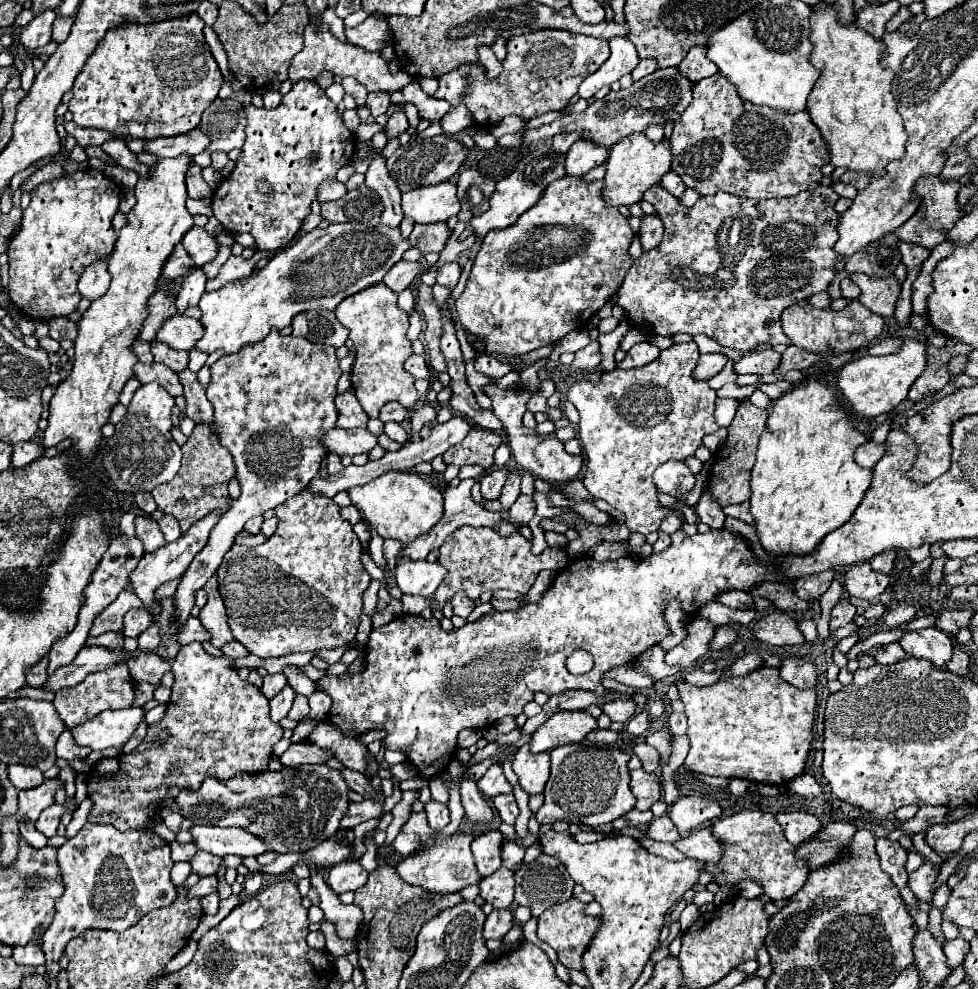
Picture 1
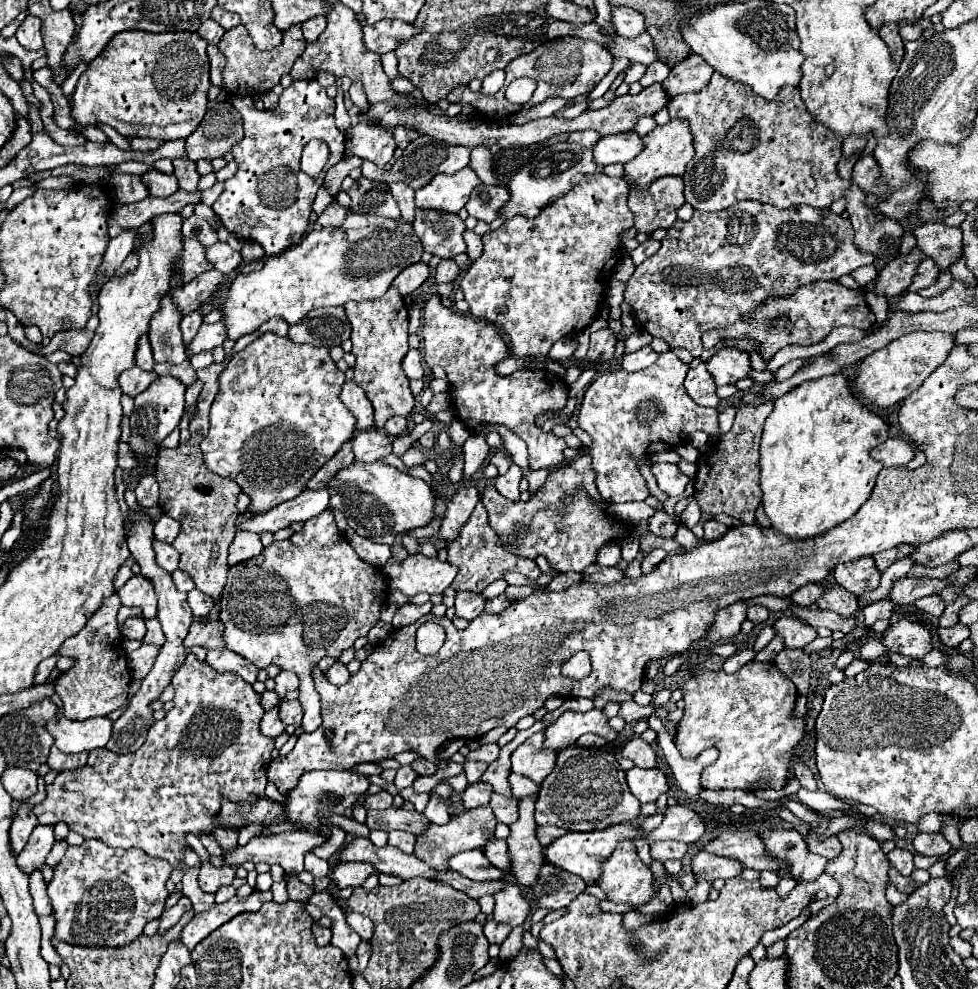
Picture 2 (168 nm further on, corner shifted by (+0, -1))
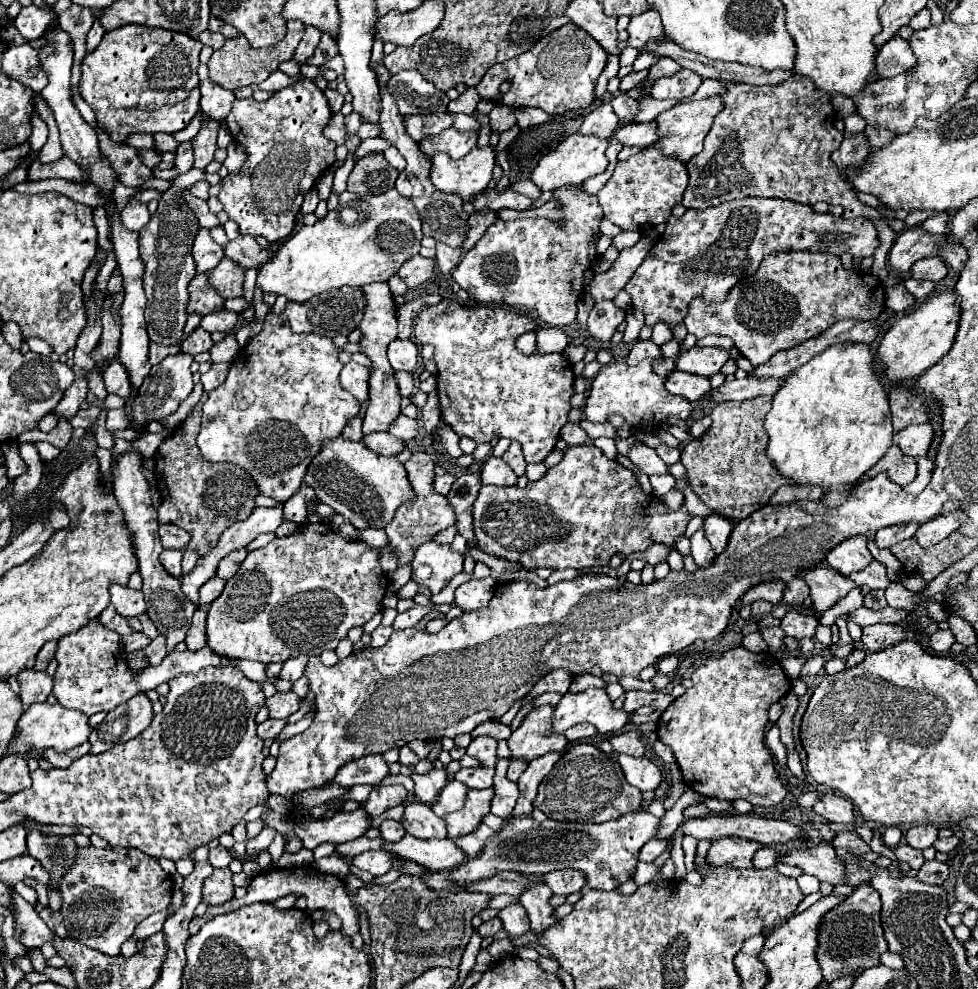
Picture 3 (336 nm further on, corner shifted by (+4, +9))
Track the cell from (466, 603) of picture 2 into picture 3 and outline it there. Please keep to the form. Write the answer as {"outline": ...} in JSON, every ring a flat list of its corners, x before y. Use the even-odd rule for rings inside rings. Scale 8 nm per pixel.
{"outline":[[492,577,480,579,480,581,466,581,456,589,456,599,454,603,462,609,462,611,474,611,474,609,482,609,488,605,488,601,494,595,494,587,496,581]]}

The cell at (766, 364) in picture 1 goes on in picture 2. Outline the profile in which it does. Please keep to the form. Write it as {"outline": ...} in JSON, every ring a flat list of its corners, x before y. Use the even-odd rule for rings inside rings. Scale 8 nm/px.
{"outline":[[722,349,706,361,706,369,716,385,730,385,750,373,750,357,736,349]]}

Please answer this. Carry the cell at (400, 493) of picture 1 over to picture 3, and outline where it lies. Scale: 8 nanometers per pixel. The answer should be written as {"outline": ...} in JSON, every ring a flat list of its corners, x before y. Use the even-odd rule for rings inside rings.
{"outline":[[342,437,322,445,322,451,310,463,304,481,316,491,316,497,322,503,330,505,360,531,372,527,384,529,400,505,416,499,406,469,396,457,376,455,362,441,346,441]]}

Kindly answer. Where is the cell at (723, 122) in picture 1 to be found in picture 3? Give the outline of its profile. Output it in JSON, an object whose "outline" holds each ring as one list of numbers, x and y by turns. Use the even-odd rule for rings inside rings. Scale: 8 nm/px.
{"outline":[[794,73,780,85,748,85,724,83,726,93,720,95,724,109,714,117,712,129,704,139,704,149,686,163,690,181,682,205,692,209,708,209,730,199,742,197,778,197,814,205,826,201,842,205,843,217,872,219,880,237,872,275,880,281,888,277,886,255,896,239,888,219,856,199,856,191,840,175,830,155,840,147,844,133,832,123,832,103,822,91,816,91,812,81]]}

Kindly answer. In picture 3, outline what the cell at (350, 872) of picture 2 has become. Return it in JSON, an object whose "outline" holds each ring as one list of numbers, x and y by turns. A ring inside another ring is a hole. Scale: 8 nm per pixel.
{"outline":[[380,849,380,851,364,851,352,857,352,865,364,871,370,871,372,875,384,875,386,871,390,871,390,857,388,851]]}

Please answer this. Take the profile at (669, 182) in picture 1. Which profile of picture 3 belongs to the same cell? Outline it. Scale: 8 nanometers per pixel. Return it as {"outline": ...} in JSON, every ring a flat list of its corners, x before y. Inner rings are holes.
{"outline":[[644,149,626,161,618,161,610,181,600,189,600,205,604,217,626,231,640,231,646,225,666,223,670,211,682,201,688,185,688,173,684,163,674,157,664,157,658,149]]}

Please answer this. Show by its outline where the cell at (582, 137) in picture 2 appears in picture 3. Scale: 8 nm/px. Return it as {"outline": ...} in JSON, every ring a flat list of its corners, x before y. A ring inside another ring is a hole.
{"outline":[[602,103,592,113,586,115,586,119,582,121,578,133,580,135,596,135,600,139,610,139,614,129,616,129,616,125,618,125,618,117,616,117,612,105]]}

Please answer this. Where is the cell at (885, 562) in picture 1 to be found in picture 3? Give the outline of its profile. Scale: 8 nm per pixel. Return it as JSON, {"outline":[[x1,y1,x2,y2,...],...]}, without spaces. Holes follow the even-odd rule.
{"outline":[[906,523,906,525,892,525,892,527,884,527,876,533,874,537,874,543,880,547,880,549,888,549,904,539,910,539,914,533,916,533,918,525,916,523]]}

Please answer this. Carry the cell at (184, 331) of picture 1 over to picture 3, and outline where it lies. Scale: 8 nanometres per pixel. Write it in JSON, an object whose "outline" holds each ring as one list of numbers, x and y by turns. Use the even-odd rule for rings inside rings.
{"outline":[[216,311,216,313,204,315,200,321,200,327,206,329,208,333,214,333,214,331,230,333,236,325,236,319,238,319,238,315,232,311]]}

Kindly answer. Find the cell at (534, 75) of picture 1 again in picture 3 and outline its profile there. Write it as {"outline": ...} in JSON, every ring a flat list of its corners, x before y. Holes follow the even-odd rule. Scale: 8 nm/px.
{"outline":[[566,23,564,27,552,31,546,37,546,41,538,41,526,53,488,69,484,79,492,73,492,77,494,77,494,101,498,101,502,105,508,105,508,107,540,107,550,115,560,115,560,113,566,113,566,111,572,111,572,109,588,107,594,101,594,85,596,85,596,79,598,79,598,75,602,73,604,67,606,67,606,51,600,47,600,43,594,37,590,37,584,29,580,29,578,25],[504,81,512,81,512,89,506,95,500,93,500,85]]}

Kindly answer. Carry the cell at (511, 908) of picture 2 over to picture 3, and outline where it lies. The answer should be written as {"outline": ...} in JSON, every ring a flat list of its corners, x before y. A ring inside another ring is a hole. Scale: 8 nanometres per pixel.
{"outline":[[512,903,504,909,500,909,498,917,502,919,504,923,504,929,508,931,510,937,518,937,522,933,526,933,530,929,528,925,528,915,524,913,524,907,520,903]]}

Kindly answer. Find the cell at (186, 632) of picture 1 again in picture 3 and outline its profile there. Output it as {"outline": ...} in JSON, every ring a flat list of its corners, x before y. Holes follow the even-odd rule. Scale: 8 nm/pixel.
{"outline":[[196,609,192,617,192,625,186,635,186,645,190,651,198,651,200,647,206,647,206,611]]}

